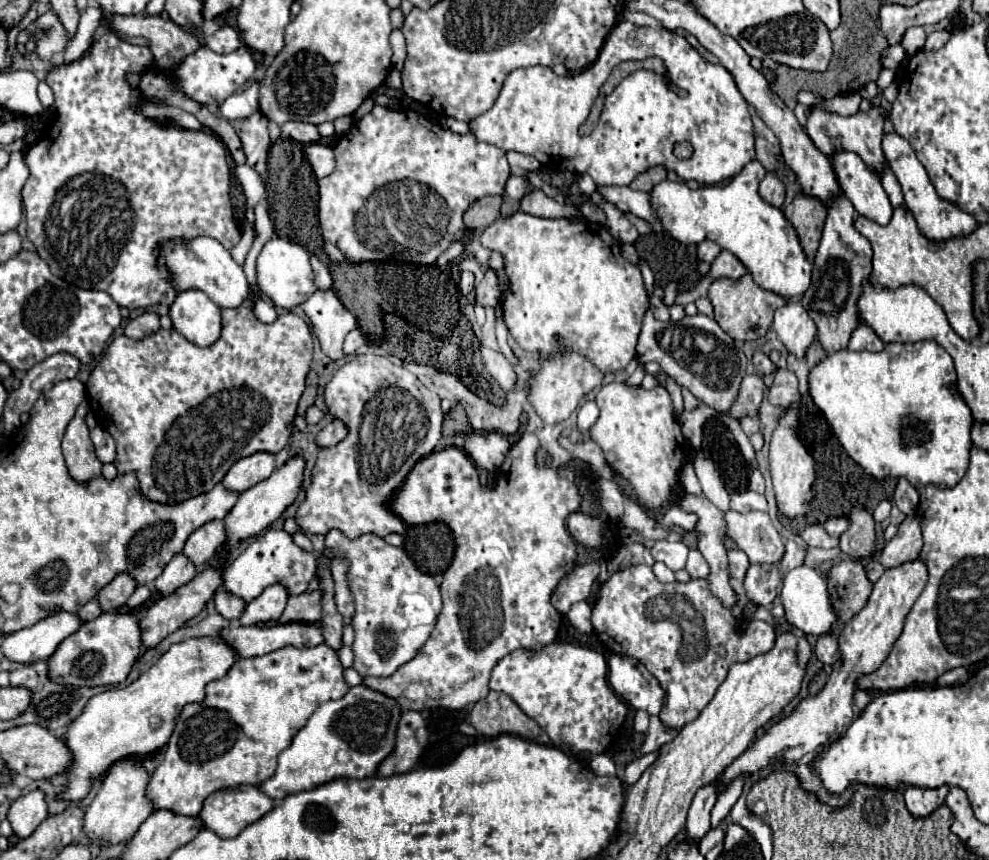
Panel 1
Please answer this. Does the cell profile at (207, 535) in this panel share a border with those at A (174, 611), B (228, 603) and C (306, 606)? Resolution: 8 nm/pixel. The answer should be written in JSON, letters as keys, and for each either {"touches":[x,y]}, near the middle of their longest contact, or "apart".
{"A":{"touches":[206,565]},"B":"apart","C":"apart"}

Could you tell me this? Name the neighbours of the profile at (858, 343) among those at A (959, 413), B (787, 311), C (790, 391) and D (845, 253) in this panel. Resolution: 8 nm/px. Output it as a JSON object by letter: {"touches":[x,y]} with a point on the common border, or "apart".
{"A":{"touches":[867,349]},"B":"apart","C":"apart","D":{"touches":[851,335]}}

